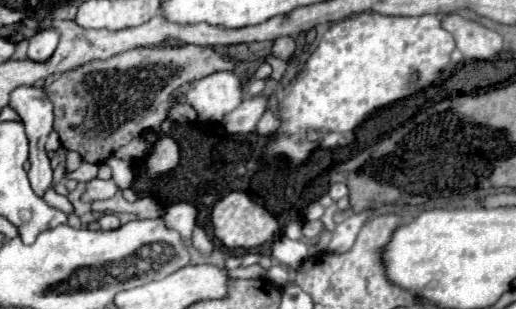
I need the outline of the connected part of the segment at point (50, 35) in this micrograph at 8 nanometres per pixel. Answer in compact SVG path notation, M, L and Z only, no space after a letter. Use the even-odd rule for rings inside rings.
M49 28L49 30L43 30L41 34L35 34L29 40L29 50L27 50L25 60L47 62L47 58L51 58L51 54L55 52L57 42L59 42L59 32L55 28Z

